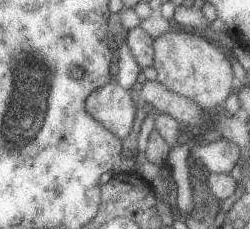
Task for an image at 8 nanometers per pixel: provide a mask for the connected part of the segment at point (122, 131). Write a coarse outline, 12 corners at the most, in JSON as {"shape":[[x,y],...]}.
{"shape":[[112,81],[95,89],[88,113],[121,140],[140,105]]}

